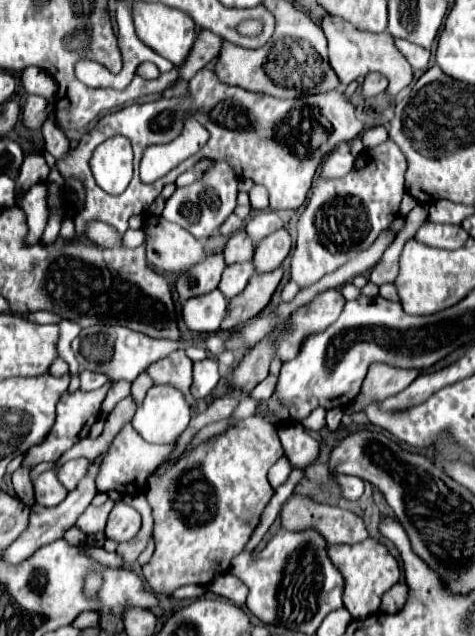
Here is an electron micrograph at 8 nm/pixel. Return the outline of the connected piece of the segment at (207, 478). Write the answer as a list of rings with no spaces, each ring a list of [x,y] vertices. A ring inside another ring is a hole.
[[[251,416],[247,420],[241,420],[239,426],[231,428],[223,436],[199,444],[191,454],[171,466],[163,478],[149,478],[145,494],[155,518],[155,552],[151,560],[143,566],[143,576],[153,592],[171,596],[177,588],[185,584],[207,586],[217,574],[225,574],[231,570],[231,560],[243,552],[245,544],[259,524],[261,512],[273,496],[267,472],[281,456],[283,448],[277,438],[275,426],[267,424],[259,416]]]

